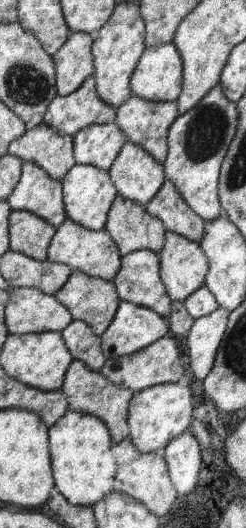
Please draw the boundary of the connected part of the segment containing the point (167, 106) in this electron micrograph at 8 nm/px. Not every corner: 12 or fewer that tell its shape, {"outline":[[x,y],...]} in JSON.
{"outline":[[130,95],[114,122],[159,164],[177,104]]}

